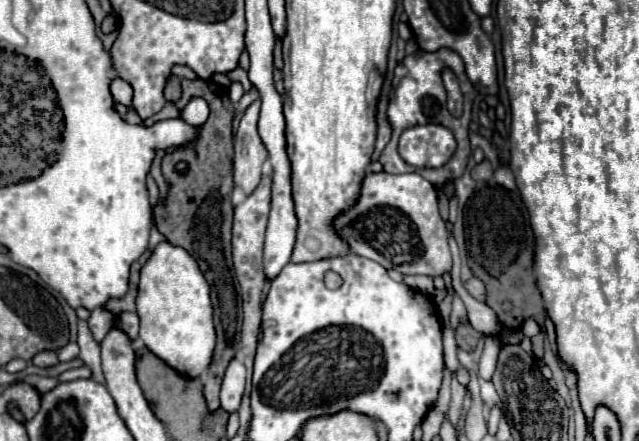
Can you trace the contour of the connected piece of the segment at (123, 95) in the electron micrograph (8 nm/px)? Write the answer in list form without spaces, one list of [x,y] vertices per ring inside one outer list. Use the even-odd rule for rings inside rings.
[[[116,77],[110,83],[110,93],[112,93],[116,103],[122,103],[122,105],[130,105],[132,103],[132,87],[120,77]]]

